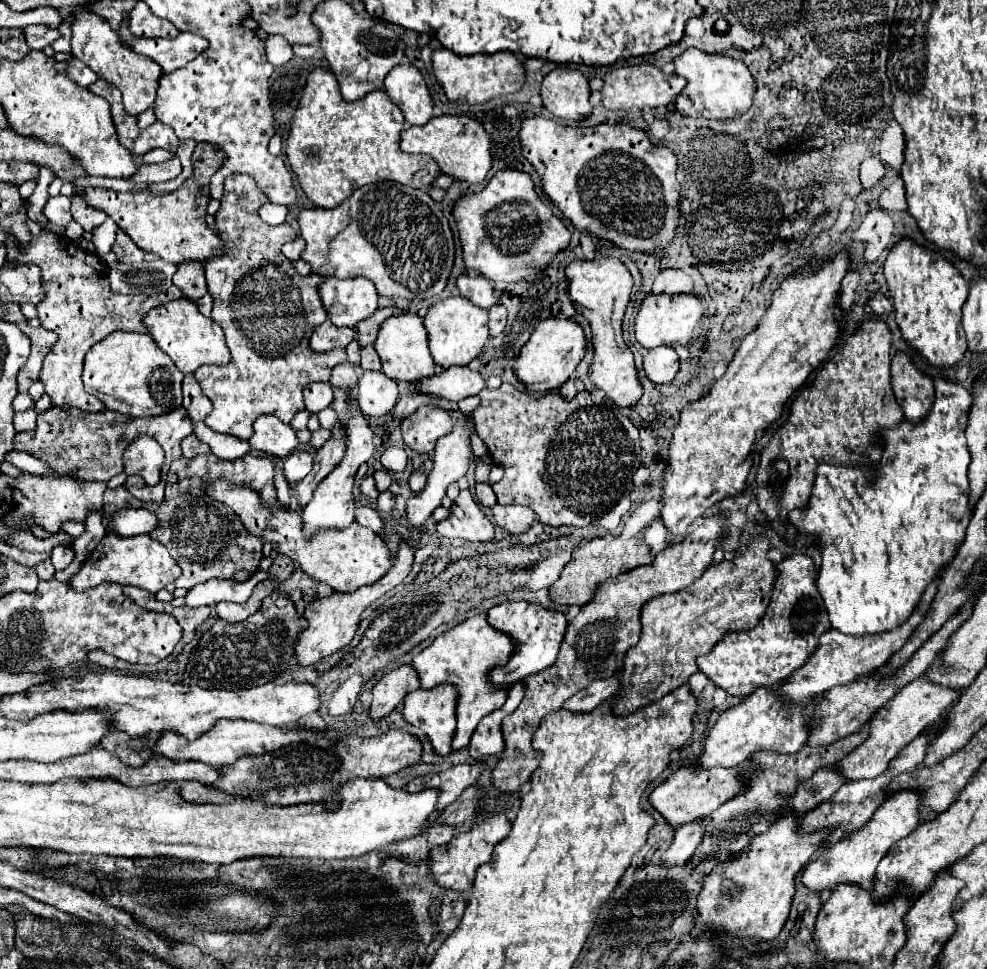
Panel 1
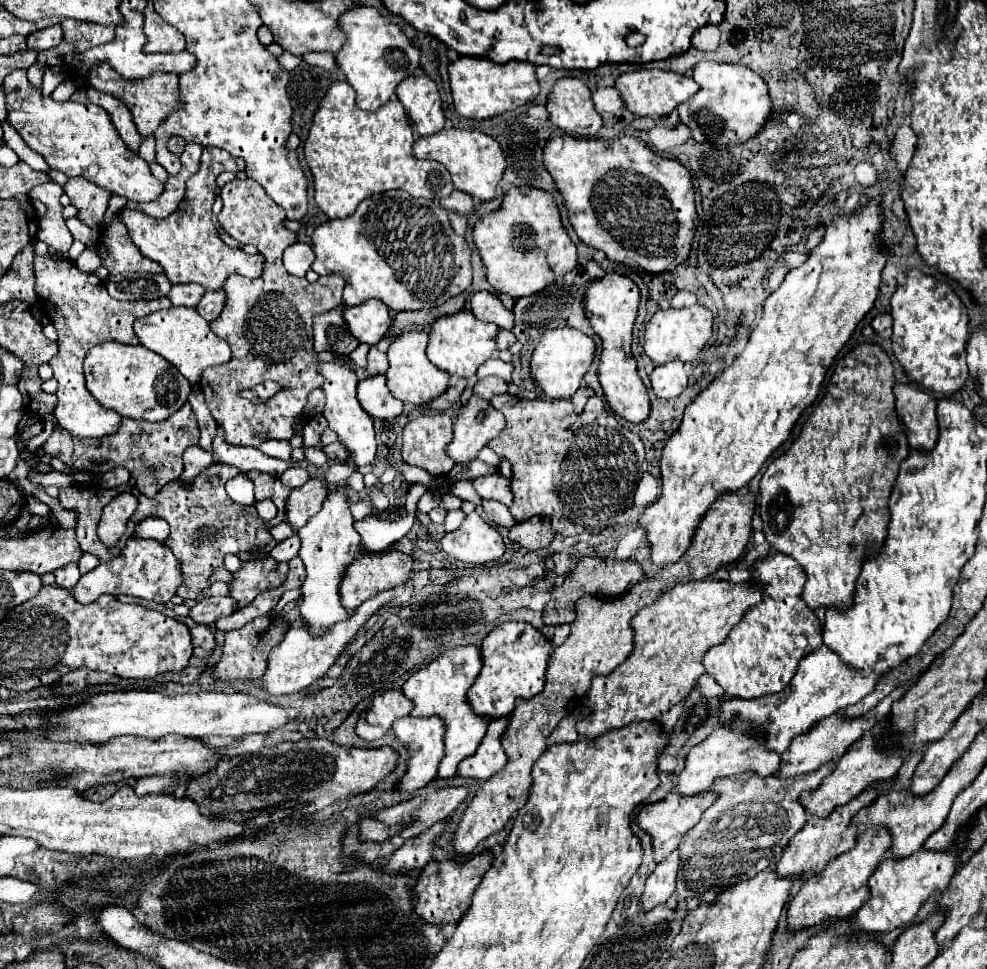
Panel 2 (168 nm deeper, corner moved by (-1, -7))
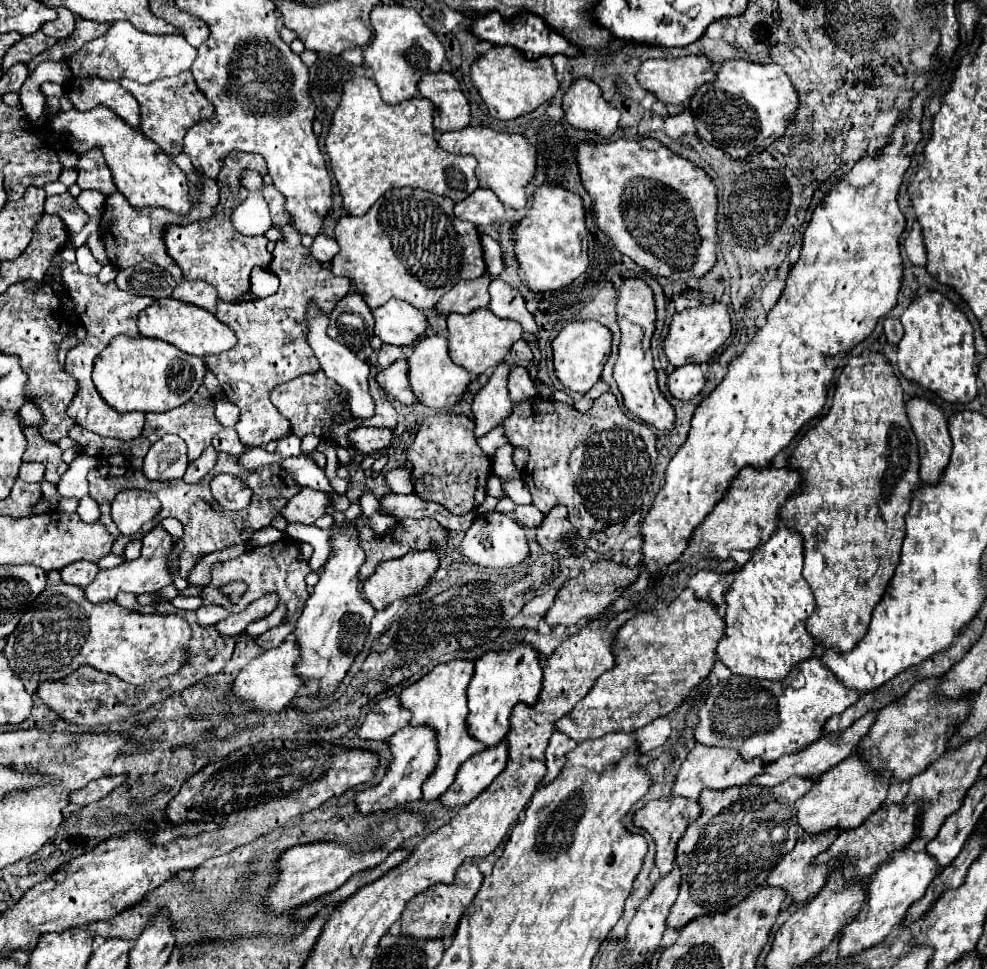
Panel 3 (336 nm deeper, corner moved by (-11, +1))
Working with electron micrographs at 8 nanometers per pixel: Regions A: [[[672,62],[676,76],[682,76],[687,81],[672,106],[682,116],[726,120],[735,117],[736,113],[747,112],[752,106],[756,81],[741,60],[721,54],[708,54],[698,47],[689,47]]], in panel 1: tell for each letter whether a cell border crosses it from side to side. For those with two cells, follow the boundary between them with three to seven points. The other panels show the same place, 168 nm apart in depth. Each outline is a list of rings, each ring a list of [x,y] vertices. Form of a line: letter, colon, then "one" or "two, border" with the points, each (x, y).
A: one

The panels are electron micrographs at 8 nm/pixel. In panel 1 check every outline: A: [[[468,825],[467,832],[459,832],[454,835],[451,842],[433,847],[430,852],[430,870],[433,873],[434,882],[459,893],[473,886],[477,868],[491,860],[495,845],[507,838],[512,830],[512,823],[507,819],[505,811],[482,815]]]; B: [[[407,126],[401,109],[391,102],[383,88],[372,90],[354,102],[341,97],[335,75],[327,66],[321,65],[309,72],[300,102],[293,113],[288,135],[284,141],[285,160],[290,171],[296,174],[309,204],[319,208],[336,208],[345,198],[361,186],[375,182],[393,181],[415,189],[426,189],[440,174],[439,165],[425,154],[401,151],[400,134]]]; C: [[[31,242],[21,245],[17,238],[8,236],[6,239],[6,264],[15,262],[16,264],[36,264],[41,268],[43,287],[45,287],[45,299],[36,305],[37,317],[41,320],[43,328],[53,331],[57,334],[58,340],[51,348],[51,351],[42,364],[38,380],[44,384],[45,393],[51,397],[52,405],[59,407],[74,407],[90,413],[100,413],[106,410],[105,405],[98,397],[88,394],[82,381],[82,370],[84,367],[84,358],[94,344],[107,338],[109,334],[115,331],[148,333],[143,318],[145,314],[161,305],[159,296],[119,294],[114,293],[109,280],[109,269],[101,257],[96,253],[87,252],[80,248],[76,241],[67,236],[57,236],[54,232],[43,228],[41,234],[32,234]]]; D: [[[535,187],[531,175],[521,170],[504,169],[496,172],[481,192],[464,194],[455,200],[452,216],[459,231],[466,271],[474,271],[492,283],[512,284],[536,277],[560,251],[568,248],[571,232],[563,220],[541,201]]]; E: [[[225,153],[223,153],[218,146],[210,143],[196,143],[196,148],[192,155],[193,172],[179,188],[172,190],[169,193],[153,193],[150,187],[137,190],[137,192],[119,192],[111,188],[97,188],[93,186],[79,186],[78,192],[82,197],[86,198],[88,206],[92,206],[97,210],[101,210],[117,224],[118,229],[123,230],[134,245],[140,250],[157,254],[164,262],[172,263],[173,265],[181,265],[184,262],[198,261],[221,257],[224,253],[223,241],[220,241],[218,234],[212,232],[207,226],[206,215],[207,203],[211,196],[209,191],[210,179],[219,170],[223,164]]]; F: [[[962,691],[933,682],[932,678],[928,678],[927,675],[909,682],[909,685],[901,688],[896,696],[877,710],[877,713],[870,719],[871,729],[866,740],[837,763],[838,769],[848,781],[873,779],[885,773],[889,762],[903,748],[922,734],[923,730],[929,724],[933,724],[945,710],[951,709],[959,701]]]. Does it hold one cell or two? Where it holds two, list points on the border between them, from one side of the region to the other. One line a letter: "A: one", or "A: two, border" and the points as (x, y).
A: one
B: one
C: one
D: one
E: one
F: one

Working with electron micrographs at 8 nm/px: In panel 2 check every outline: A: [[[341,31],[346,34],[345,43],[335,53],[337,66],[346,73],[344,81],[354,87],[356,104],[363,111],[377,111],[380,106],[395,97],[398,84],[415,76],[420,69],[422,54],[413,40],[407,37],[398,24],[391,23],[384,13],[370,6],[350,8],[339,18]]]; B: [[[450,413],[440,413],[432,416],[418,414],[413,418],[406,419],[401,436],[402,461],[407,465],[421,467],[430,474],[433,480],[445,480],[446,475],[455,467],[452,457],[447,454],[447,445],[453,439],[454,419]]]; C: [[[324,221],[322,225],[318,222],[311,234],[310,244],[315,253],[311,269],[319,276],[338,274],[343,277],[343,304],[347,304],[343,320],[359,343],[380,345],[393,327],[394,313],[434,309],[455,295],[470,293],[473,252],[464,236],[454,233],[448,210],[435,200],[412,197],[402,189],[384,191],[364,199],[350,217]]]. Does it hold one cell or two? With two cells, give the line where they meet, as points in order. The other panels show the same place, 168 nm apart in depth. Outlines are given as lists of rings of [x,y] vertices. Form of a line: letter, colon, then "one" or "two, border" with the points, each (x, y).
A: one
B: one
C: two, border (347, 306), (359, 304), (369, 298), (377, 298), (393, 313)

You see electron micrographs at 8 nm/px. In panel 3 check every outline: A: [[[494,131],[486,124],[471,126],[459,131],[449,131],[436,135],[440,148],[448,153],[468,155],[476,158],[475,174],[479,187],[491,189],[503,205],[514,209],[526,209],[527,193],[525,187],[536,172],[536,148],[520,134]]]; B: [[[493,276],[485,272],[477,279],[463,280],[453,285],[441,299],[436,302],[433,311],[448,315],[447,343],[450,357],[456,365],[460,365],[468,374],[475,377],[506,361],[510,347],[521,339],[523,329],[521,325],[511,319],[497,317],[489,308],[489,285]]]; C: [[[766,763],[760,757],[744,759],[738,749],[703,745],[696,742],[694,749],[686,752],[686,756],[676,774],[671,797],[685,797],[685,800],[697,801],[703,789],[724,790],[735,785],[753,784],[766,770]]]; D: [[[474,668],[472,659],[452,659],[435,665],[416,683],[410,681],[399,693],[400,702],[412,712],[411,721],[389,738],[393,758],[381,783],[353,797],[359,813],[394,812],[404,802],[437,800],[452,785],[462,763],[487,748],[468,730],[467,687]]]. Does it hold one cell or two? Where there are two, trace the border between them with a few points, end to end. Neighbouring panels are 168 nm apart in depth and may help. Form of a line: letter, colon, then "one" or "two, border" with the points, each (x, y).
A: one
B: two, border (488, 308), (475, 308), (471, 312), (466, 313), (452, 311), (448, 314)
C: one
D: two, border (410, 724), (427, 724), (435, 732), (438, 751), (435, 768), (421, 784), (421, 798)

